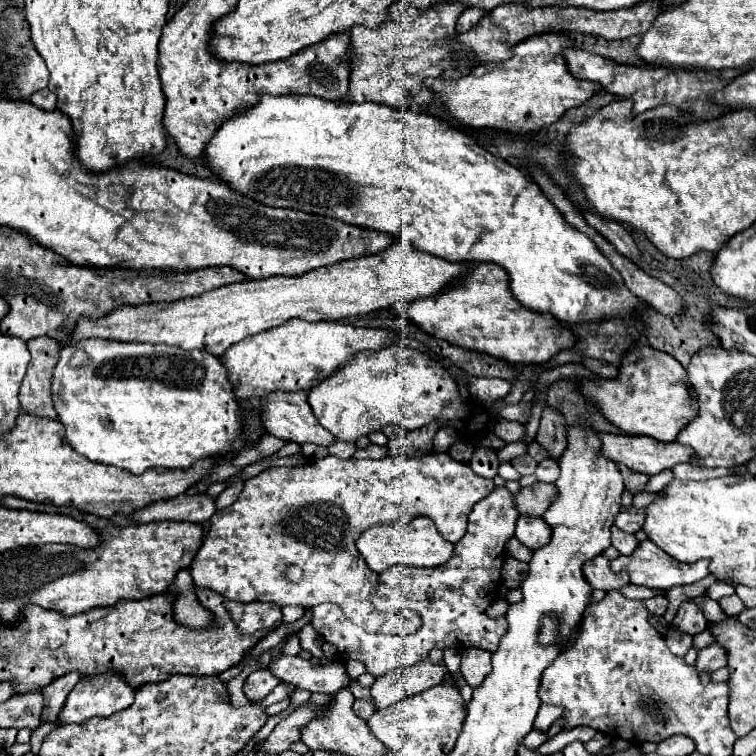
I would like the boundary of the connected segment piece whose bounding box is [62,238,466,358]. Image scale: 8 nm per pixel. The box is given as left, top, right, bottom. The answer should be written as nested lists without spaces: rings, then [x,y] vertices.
[[[396,238],[386,248],[386,254],[362,256],[302,276],[272,276],[266,280],[244,280],[228,284],[196,298],[184,298],[170,304],[120,306],[102,318],[82,316],[72,330],[72,336],[62,342],[72,344],[84,338],[106,338],[116,342],[148,342],[170,344],[184,350],[202,348],[220,358],[232,344],[246,336],[270,330],[290,318],[308,322],[340,320],[348,316],[368,314],[372,310],[388,308],[396,302],[412,302],[438,294],[450,280],[466,272],[466,264],[448,262],[444,258],[416,250],[408,240]]]

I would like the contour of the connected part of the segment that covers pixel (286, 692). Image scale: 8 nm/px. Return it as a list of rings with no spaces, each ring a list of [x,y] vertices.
[[[280,682],[280,684],[264,700],[262,700],[259,705],[265,709],[274,703],[290,697],[295,689],[296,687],[292,684]]]

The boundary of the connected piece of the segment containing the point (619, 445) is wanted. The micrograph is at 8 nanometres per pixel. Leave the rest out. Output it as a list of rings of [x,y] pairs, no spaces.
[[[598,432],[600,440],[602,440],[602,448],[600,448],[600,454],[604,454],[606,458],[618,462],[618,464],[624,464],[628,466],[630,470],[638,470],[642,474],[658,474],[666,468],[672,468],[674,464],[678,462],[688,462],[692,450],[688,446],[682,446],[678,442],[658,442],[654,438],[648,438],[648,436],[620,436],[620,434],[602,434]]]

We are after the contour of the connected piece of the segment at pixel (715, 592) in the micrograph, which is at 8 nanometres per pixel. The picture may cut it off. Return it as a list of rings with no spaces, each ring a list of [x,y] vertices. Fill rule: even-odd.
[[[716,582],[716,584],[712,584],[706,592],[710,592],[710,598],[720,600],[720,598],[724,598],[724,596],[732,596],[732,594],[734,594],[734,586],[732,586],[732,584],[726,584],[726,582]]]

